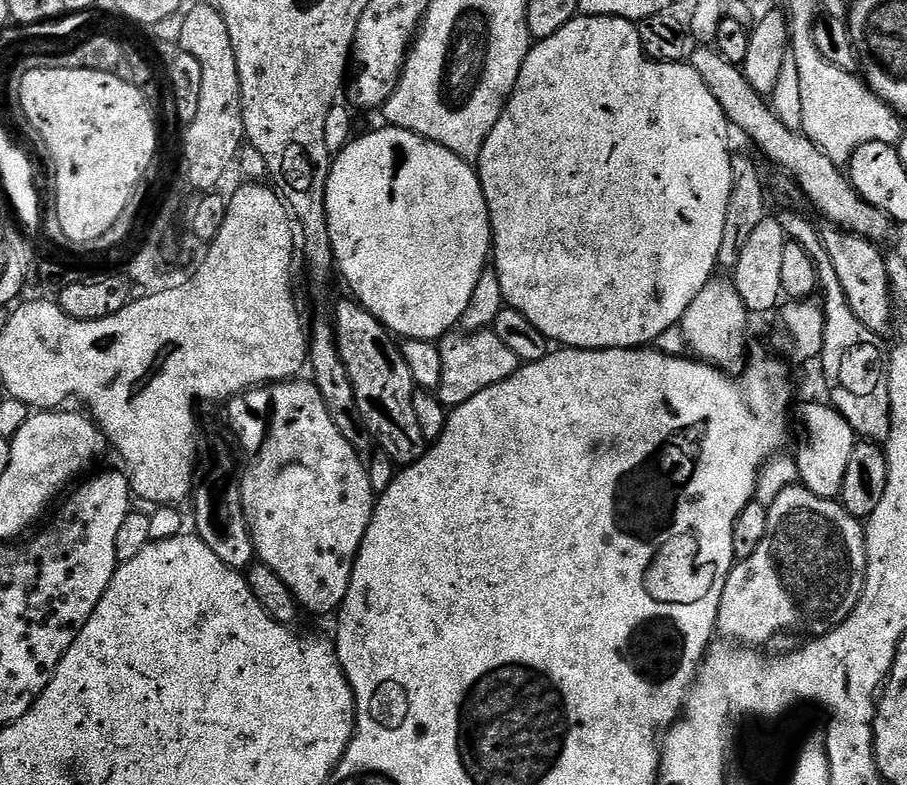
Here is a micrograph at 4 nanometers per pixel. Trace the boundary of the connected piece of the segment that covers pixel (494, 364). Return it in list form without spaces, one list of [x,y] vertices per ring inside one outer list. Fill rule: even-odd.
[[[493,330],[456,335],[449,334],[438,344],[442,354],[442,382],[438,395],[449,410],[462,406],[462,402],[470,402],[474,394],[482,394],[482,390],[502,383],[521,366],[521,361],[514,351],[510,350]]]

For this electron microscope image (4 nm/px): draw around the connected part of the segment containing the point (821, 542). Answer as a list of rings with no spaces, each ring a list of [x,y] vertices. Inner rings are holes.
[[[793,486],[791,488],[787,488],[786,490],[782,490],[782,494],[778,494],[778,498],[774,503],[767,505],[768,509],[768,533],[766,534],[766,538],[762,538],[762,543],[758,545],[758,550],[754,550],[754,554],[750,554],[749,556],[743,557],[739,562],[733,563],[732,573],[726,578],[726,590],[722,590],[722,598],[720,599],[720,609],[718,610],[718,618],[716,619],[716,627],[722,633],[725,632],[727,639],[729,641],[735,642],[738,645],[743,646],[764,646],[770,638],[774,638],[775,635],[780,633],[791,633],[795,630],[797,633],[803,634],[802,632],[809,632],[809,637],[817,638],[821,636],[825,636],[827,632],[830,630],[834,630],[838,627],[841,622],[851,614],[854,610],[854,606],[860,600],[860,595],[862,594],[862,590],[864,589],[864,575],[866,574],[866,570],[868,569],[868,555],[866,554],[866,542],[864,541],[864,530],[865,525],[861,523],[857,517],[851,516],[844,509],[843,504],[837,502],[836,500],[827,500],[826,498],[818,498],[818,494],[814,494],[810,489],[803,486]]]

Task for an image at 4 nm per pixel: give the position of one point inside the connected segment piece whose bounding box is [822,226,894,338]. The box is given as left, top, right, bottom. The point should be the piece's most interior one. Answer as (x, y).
(863, 270)

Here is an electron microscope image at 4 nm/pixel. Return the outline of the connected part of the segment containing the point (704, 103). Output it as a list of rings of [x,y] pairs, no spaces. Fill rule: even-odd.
[[[577,14],[562,30],[550,34],[550,38],[533,43],[526,54],[526,62],[522,62],[522,70],[518,74],[518,82],[508,99],[508,105],[502,110],[494,130],[490,130],[490,138],[486,138],[486,146],[482,146],[482,154],[478,161],[478,175],[480,185],[486,198],[486,206],[492,223],[492,250],[494,253],[494,267],[498,274],[498,282],[502,282],[502,294],[505,305],[513,308],[536,326],[548,342],[566,348],[585,348],[586,350],[602,350],[603,348],[643,348],[655,345],[656,339],[664,330],[679,324],[682,314],[686,314],[686,306],[698,298],[698,290],[706,286],[718,268],[718,254],[722,250],[722,230],[726,230],[726,210],[730,206],[730,190],[732,189],[732,158],[734,149],[728,145],[728,115],[722,110],[718,98],[710,94],[706,82],[692,68],[691,63],[663,64],[652,60],[644,52],[639,27],[631,20],[623,20],[617,16],[586,16]]]

